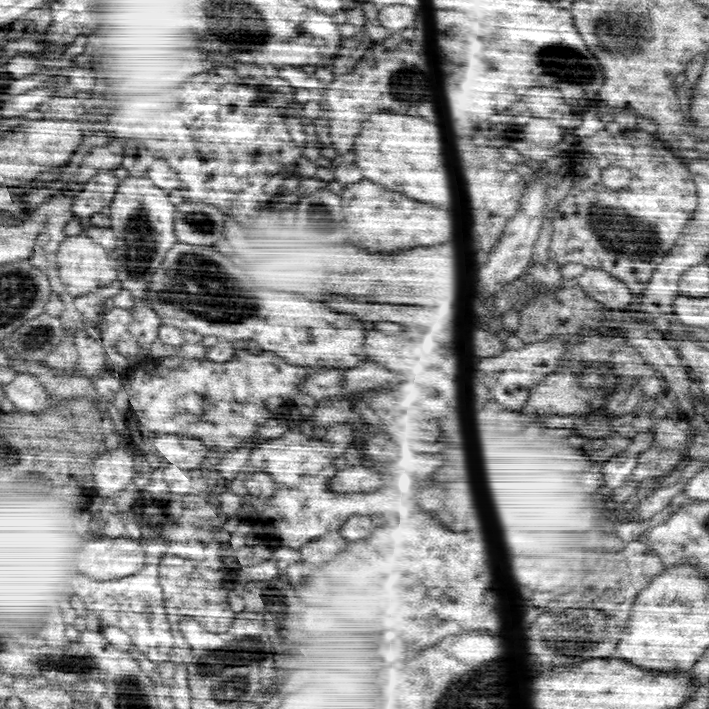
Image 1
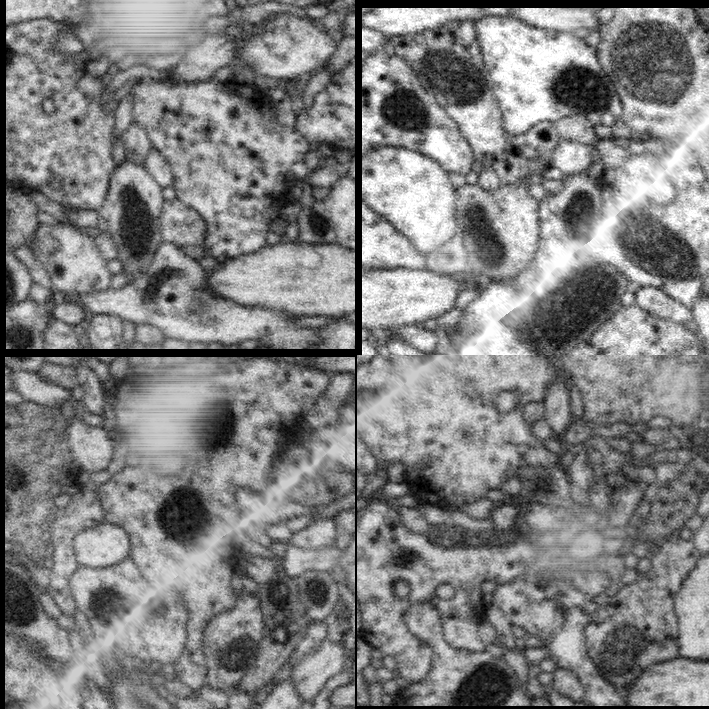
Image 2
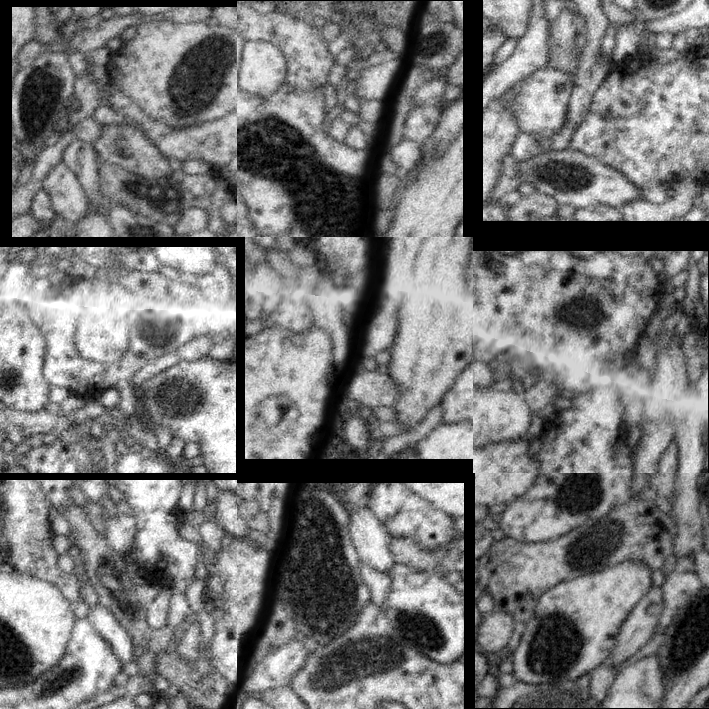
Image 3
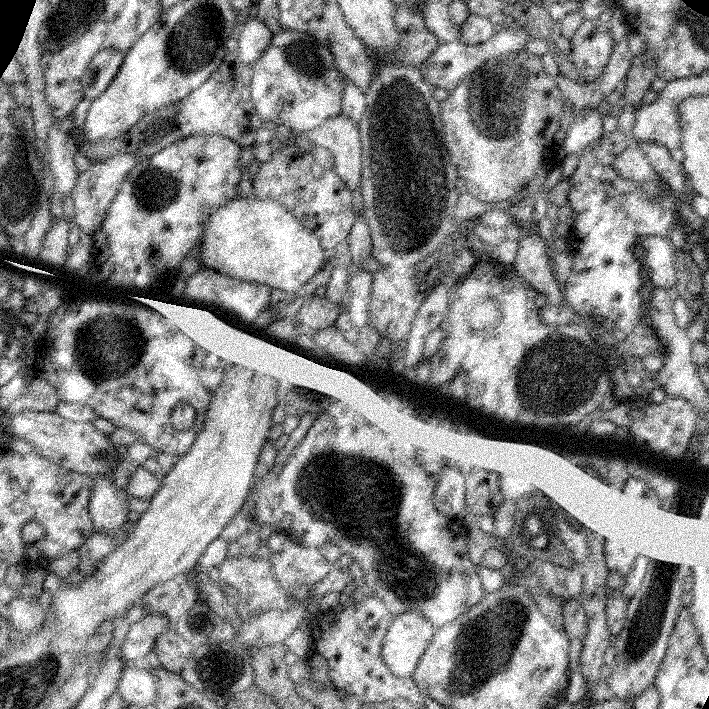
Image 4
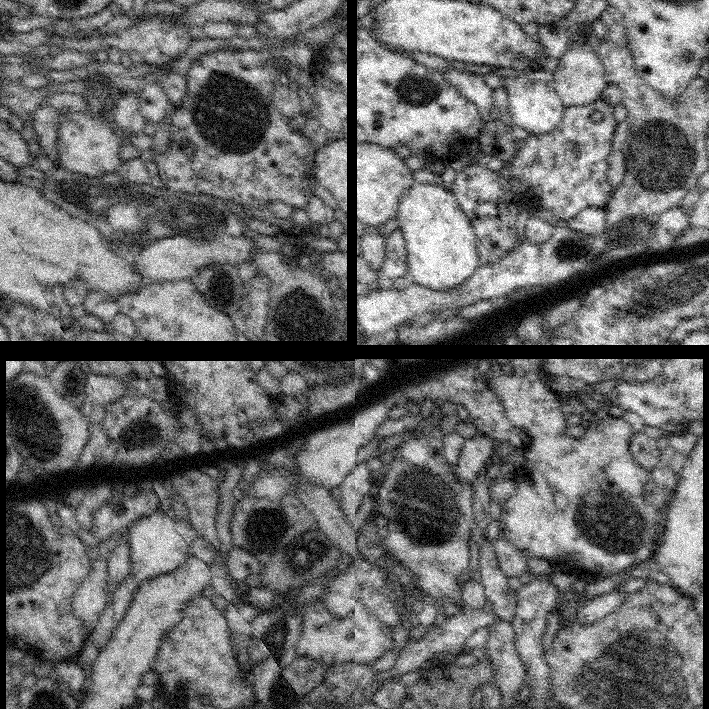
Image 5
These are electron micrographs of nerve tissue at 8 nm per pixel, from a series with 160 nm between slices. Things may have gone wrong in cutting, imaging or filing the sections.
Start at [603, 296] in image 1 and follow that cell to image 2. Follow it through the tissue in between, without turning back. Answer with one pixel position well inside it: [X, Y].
[653, 300]

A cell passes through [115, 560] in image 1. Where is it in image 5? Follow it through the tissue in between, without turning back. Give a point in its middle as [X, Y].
[159, 544]

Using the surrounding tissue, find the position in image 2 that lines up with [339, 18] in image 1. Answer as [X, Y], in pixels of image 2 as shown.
[319, 27]

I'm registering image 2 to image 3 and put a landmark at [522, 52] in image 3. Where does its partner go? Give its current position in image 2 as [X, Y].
[28, 277]

